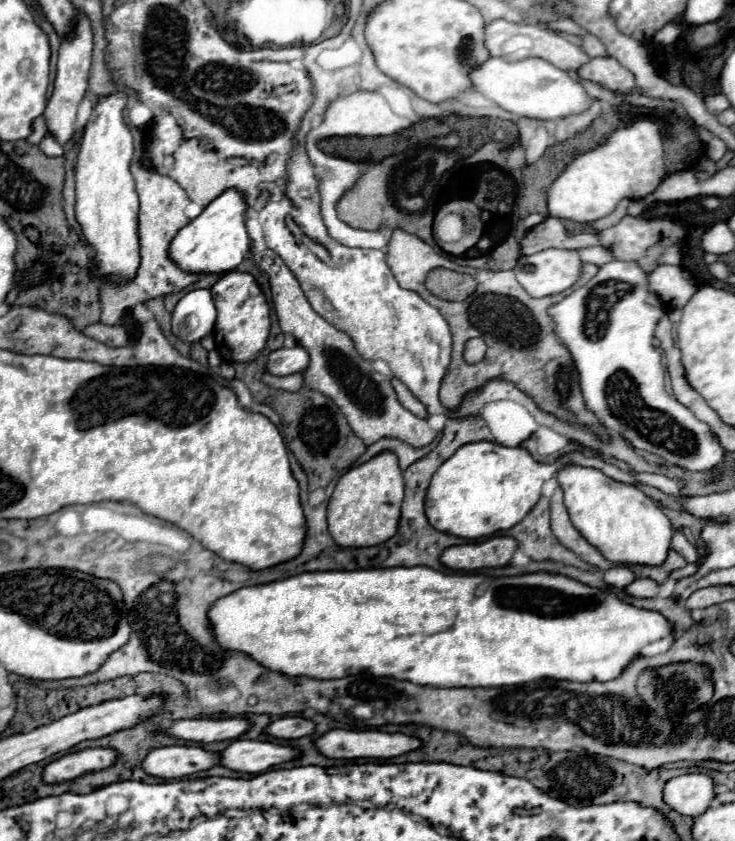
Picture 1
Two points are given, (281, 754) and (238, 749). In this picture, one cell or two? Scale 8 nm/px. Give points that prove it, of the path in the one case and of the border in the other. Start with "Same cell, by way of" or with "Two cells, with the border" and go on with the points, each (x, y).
Same cell, by way of (241, 746)

